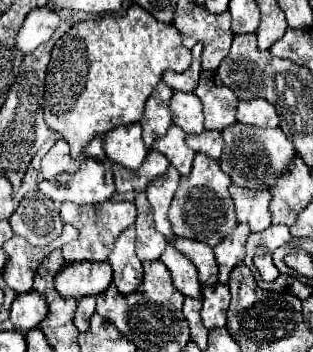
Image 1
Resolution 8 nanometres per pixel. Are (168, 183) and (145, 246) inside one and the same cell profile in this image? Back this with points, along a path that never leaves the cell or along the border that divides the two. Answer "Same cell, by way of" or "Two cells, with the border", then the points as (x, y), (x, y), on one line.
Two cells, with the border (146, 192), (149, 204), (153, 209), (153, 224), (156, 226), (157, 232), (162, 233), (169, 240)

